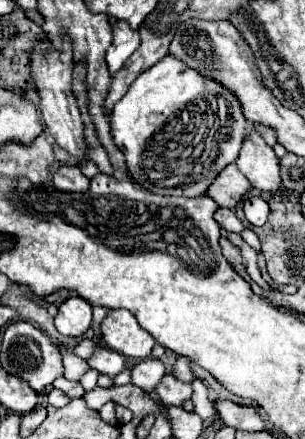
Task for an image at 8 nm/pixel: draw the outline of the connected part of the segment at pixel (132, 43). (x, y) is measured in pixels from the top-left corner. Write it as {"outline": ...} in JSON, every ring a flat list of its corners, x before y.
{"outline":[[118,20,118,24,112,28,112,34,114,34,114,40,112,40,112,46,108,48,106,62,108,62,110,74,116,74,120,72,124,62,134,54,134,50,140,46,140,36,124,20]]}

